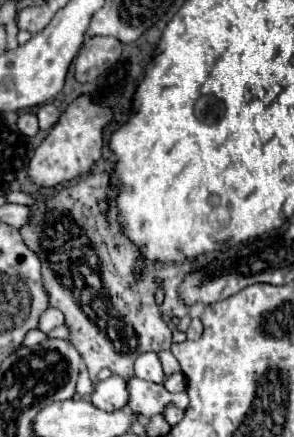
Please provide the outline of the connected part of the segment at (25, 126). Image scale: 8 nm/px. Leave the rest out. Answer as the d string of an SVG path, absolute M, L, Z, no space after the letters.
M23 112L21 116L19 116L19 130L21 130L21 134L25 134L25 136L37 136L37 132L39 132L39 126L37 126L37 116L33 114L33 112Z

